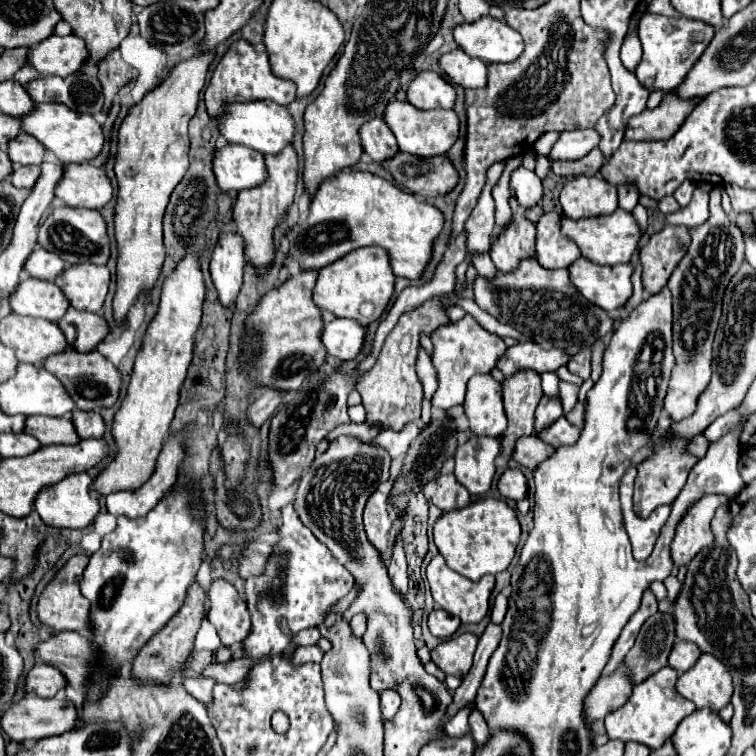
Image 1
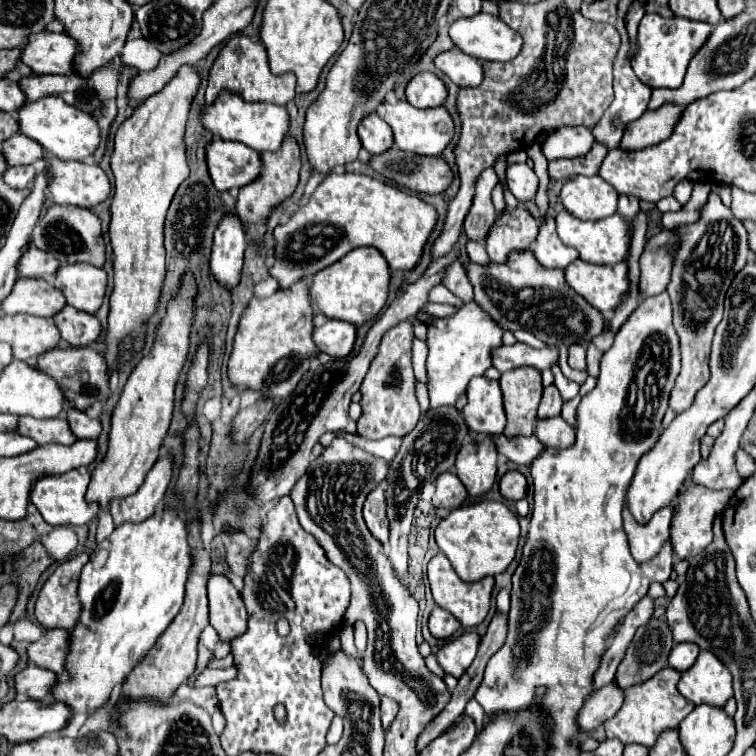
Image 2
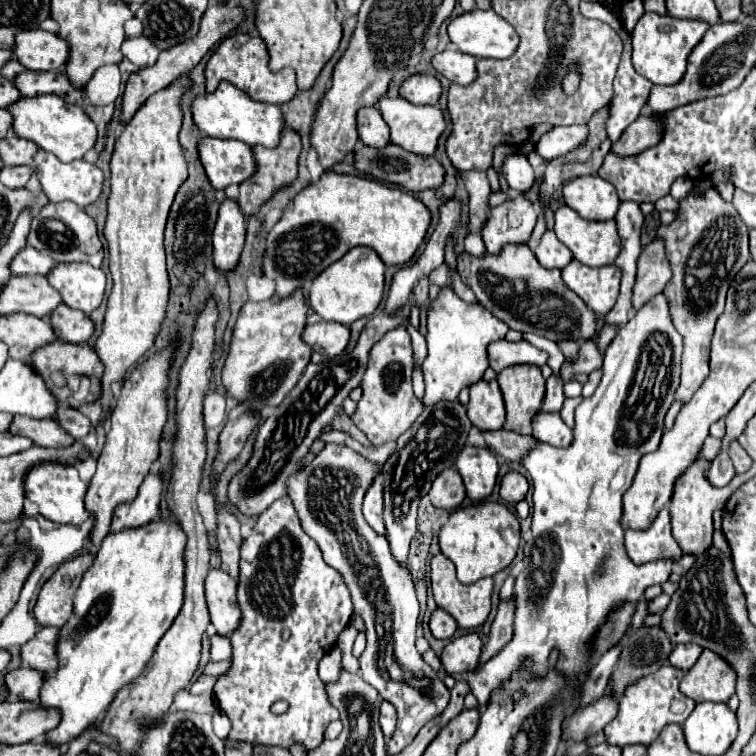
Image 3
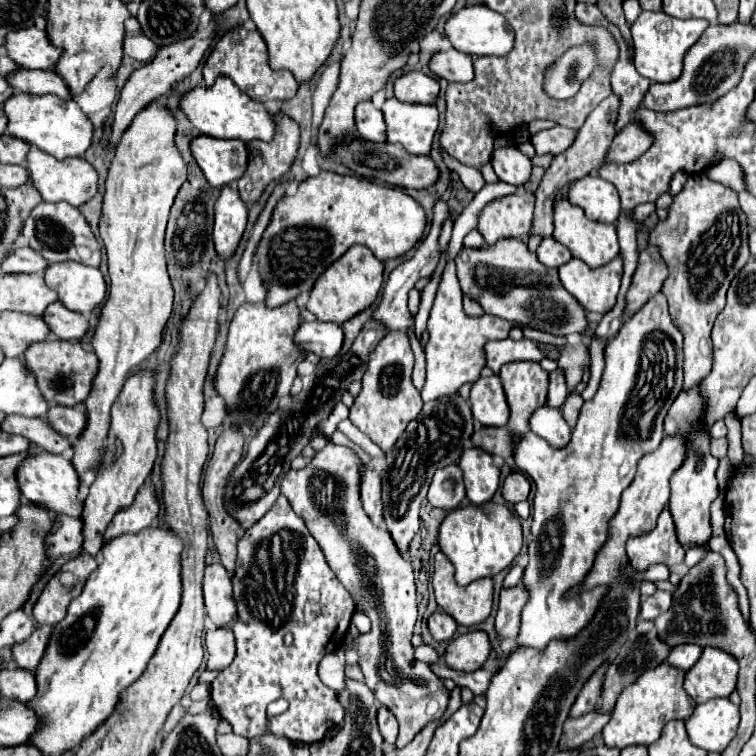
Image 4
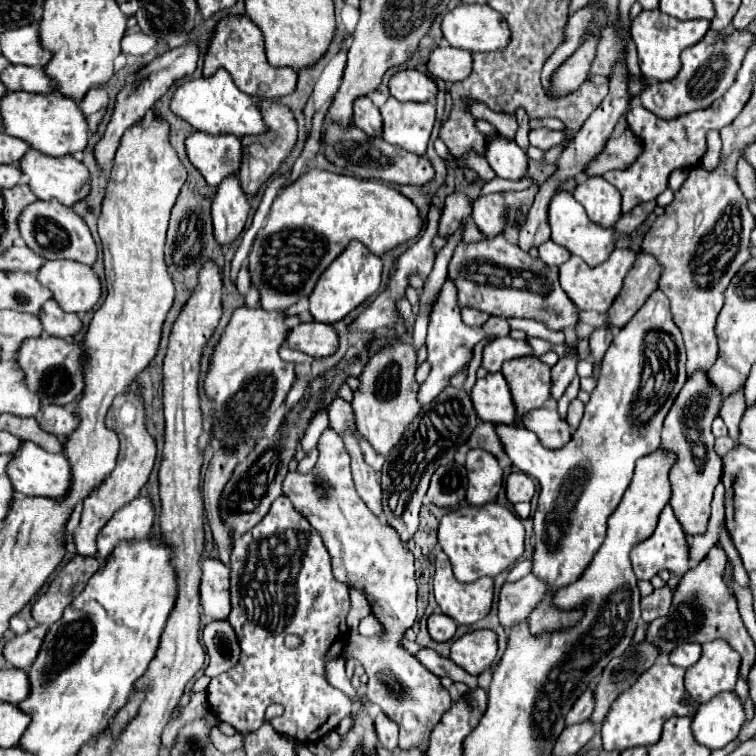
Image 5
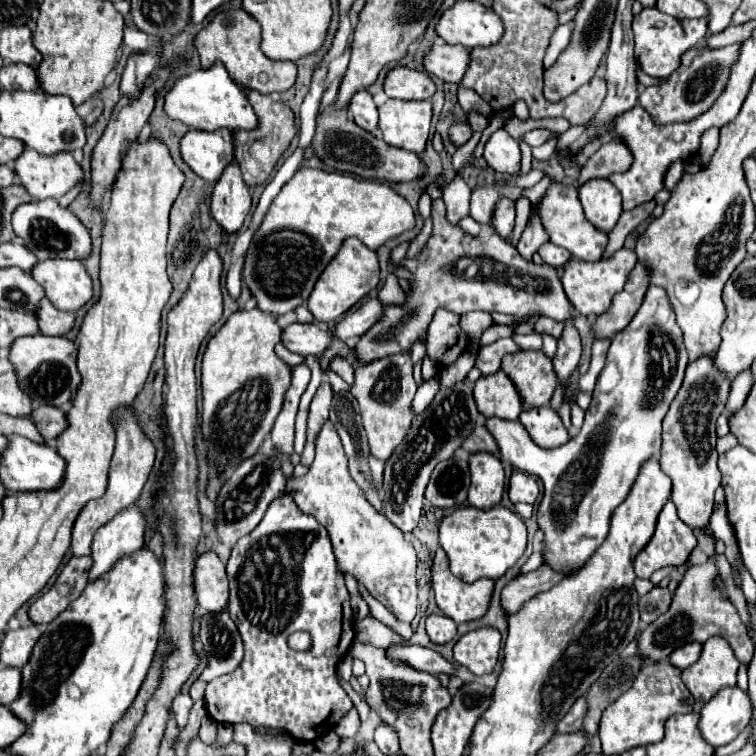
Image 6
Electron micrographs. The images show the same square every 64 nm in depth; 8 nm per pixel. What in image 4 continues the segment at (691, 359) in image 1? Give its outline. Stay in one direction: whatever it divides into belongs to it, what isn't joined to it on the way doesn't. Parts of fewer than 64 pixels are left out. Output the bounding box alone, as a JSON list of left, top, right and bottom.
[650,174,750,392]

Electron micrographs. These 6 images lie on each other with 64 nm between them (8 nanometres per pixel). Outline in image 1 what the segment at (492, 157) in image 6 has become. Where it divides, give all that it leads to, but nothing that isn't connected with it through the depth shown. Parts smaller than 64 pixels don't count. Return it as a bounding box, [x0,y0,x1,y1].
[510,166,544,208]

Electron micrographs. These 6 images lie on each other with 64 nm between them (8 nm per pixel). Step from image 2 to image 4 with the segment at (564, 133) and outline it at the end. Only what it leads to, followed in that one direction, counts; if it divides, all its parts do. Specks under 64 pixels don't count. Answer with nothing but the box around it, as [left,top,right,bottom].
[530,126,578,156]

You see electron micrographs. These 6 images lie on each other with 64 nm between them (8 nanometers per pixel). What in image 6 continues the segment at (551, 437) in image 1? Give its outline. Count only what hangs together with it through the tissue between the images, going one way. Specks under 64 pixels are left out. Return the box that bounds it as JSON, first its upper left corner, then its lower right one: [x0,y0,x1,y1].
[520,406,570,448]

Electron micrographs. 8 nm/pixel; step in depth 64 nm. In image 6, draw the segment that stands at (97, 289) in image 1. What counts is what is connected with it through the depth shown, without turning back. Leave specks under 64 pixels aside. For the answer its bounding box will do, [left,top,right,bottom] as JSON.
[32,260,94,312]

